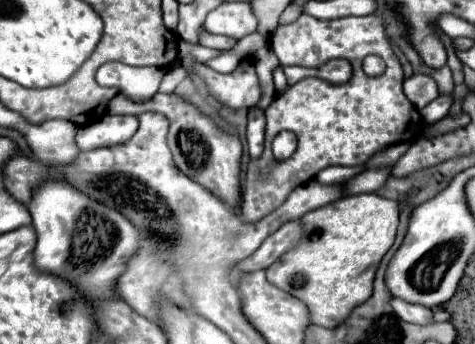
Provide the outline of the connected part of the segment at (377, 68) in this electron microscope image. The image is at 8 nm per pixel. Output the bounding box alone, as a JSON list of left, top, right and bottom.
[363,56,383,76]

